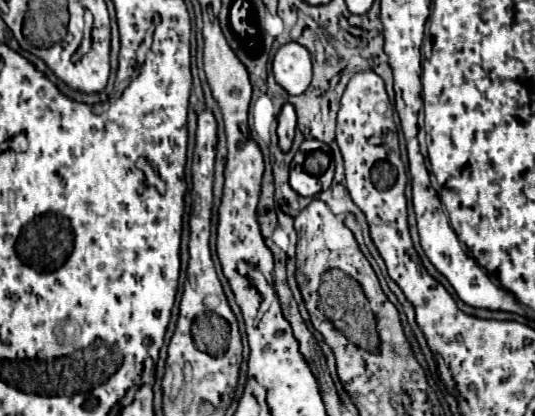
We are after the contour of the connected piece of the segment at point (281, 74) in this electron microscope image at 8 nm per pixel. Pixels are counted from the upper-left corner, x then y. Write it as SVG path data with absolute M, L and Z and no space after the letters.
M299 43L283 45L273 59L273 75L289 95L301 95L311 83L309 51Z

